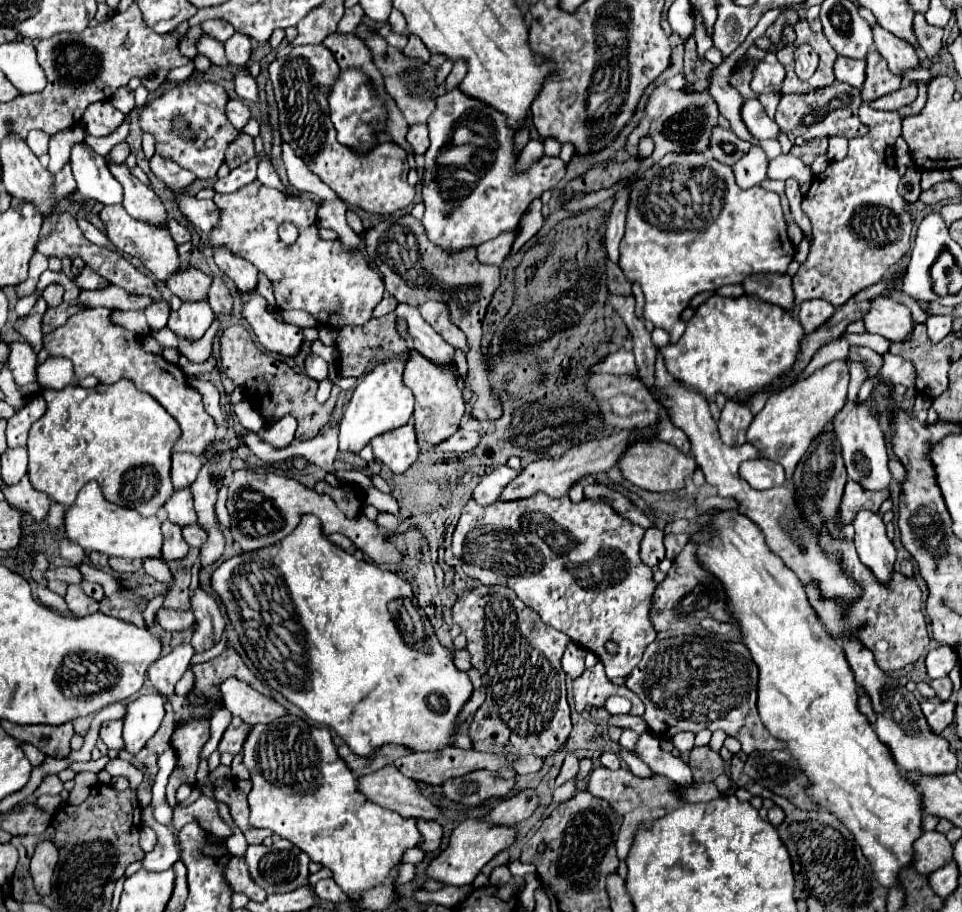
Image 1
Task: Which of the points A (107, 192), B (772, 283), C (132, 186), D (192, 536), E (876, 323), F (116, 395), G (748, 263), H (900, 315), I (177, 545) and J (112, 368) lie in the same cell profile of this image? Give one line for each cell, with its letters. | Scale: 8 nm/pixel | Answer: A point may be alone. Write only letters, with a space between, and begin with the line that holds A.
A
B
C
D
E H
F
G
I
J

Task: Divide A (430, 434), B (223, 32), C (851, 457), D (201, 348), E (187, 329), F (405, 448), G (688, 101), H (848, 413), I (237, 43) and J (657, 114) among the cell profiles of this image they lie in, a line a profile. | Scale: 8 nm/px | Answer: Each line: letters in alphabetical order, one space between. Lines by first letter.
A
B
C H
D
E
F
G J
I

